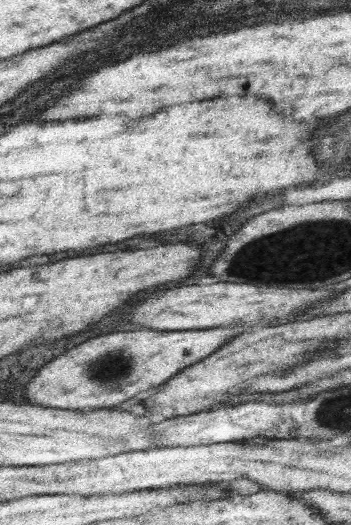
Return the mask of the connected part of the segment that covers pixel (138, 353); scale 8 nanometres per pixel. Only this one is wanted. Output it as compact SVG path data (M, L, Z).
M244 325L237 327L217 327L197 329L188 332L123 331L107 333L85 341L65 355L55 357L44 364L39 372L25 385L25 396L29 404L50 408L83 410L99 409L119 405L141 391L150 390L169 378L198 363L204 357L215 353L221 343L235 331L243 331Z

